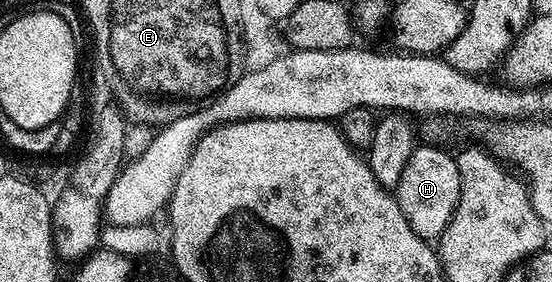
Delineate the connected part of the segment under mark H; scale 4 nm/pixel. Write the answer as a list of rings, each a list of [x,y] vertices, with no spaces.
[[[421,143],[407,159],[399,179],[395,196],[411,231],[430,243],[436,242],[441,233],[451,223],[455,215],[455,207],[459,203],[461,184],[459,183],[459,167],[457,158],[451,152],[444,153],[441,147],[433,143]]]

